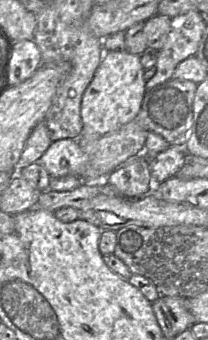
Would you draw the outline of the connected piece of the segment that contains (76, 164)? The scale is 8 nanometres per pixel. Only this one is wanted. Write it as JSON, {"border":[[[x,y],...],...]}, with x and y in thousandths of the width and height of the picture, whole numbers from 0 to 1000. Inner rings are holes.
{"border":[[[308,406],[250,418],[173,476],[192,479],[245,521],[385,521],[389,491],[413,479],[413,456],[365,409]]]}

